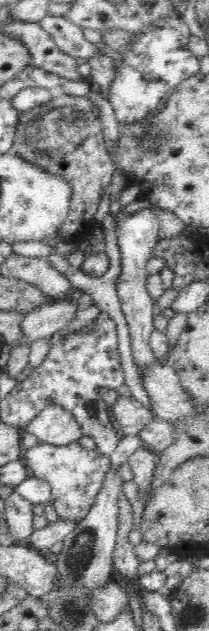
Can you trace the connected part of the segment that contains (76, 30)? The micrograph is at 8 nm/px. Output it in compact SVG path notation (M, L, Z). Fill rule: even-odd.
M47 16L39 22L41 28L48 32L56 45L73 58L89 58L105 53L96 45L85 39L82 28L65 20L63 16Z

